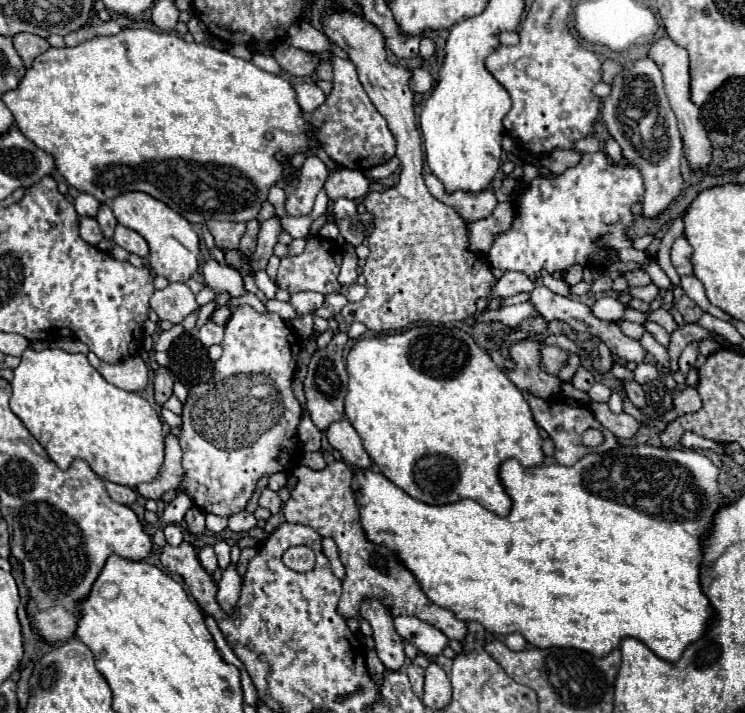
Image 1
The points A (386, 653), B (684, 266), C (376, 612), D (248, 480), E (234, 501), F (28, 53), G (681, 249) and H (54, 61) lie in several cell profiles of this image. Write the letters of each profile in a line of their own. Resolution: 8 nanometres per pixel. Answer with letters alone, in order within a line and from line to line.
A C
B G
D E
F
H

